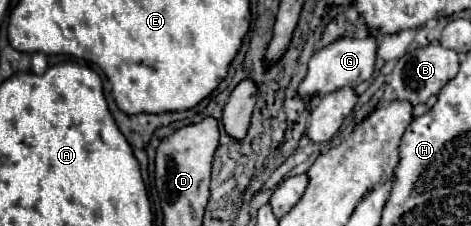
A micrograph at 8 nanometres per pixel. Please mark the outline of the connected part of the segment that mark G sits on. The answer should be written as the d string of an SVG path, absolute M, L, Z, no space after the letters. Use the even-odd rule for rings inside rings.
M369 35L365 39L355 39L355 37L337 39L311 57L307 75L297 87L297 95L301 99L309 101L313 97L323 97L327 93L333 93L343 87L355 87L373 75L375 59L377 59L377 41L373 35Z

